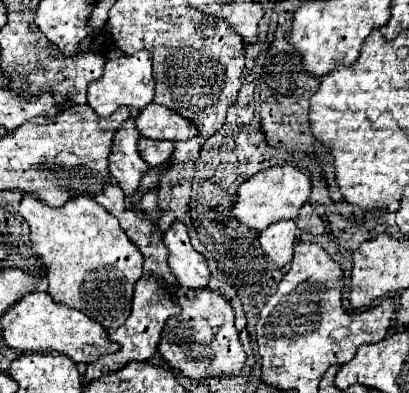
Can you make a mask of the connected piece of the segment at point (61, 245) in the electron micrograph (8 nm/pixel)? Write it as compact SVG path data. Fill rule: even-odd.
M23 195L19 213L31 227L31 247L47 271L47 281L49 281L47 293L53 297L53 301L83 311L87 317L101 323L107 331L115 331L117 327L121 327L131 311L133 285L141 277L143 255L129 241L125 231L121 231L117 219L109 211L105 211L105 207L101 207L97 201L93 201L93 197L89 195L87 197L79 195L75 199L69 199L59 209L51 209L35 195Z

